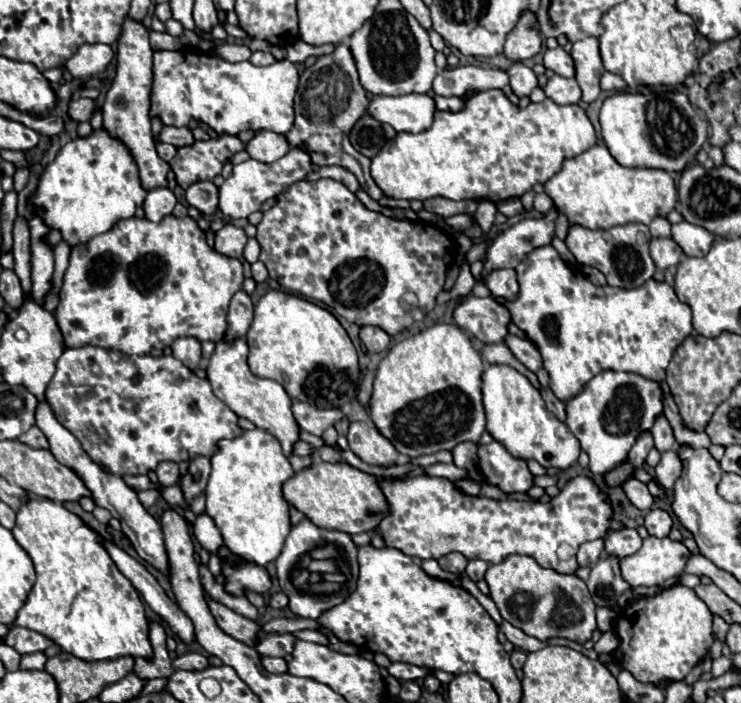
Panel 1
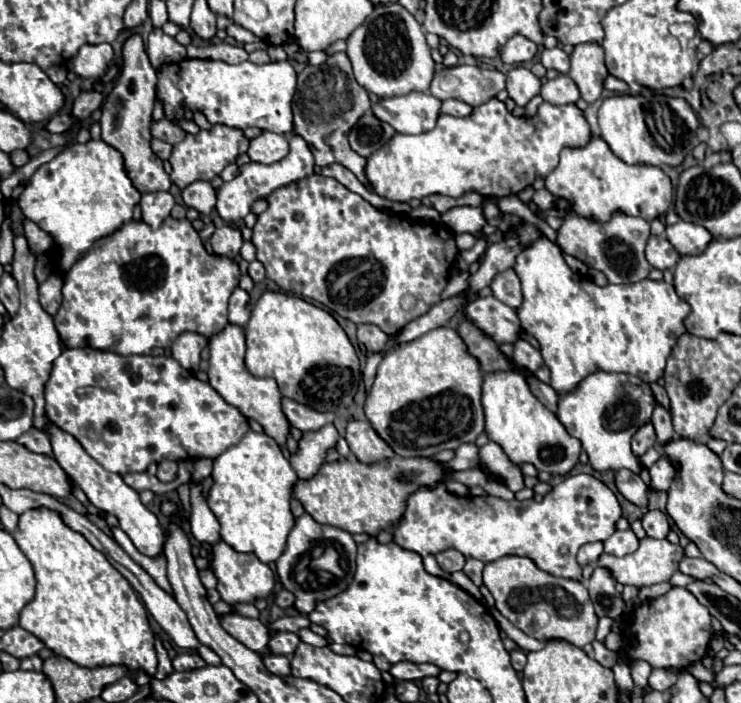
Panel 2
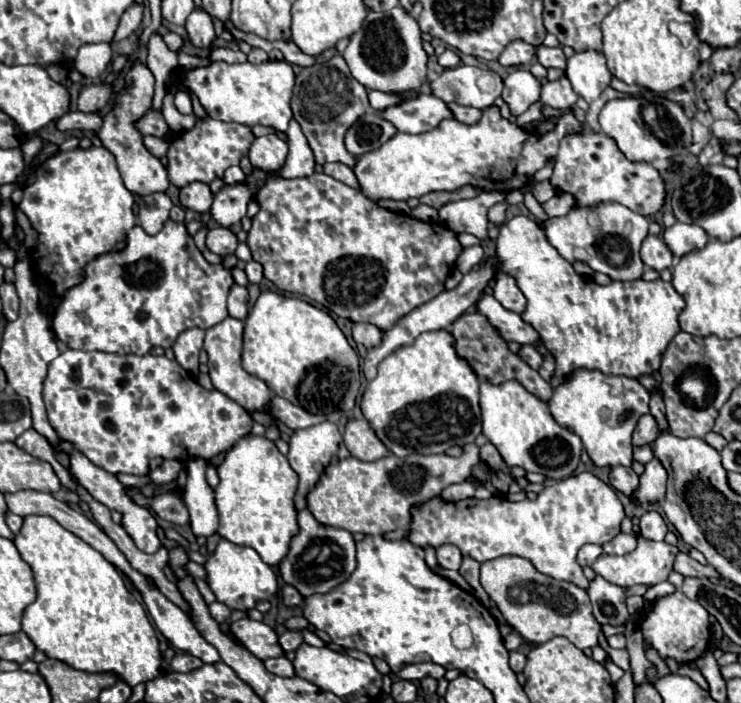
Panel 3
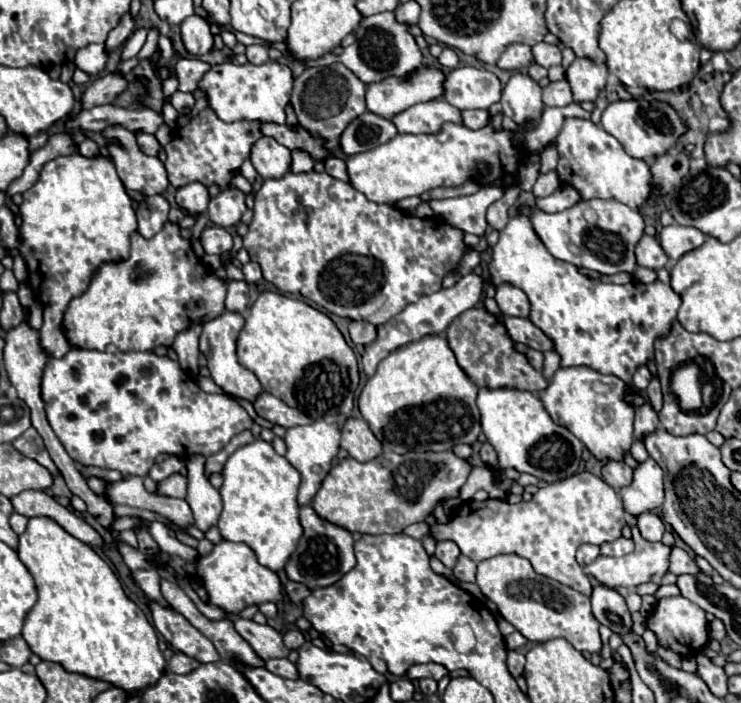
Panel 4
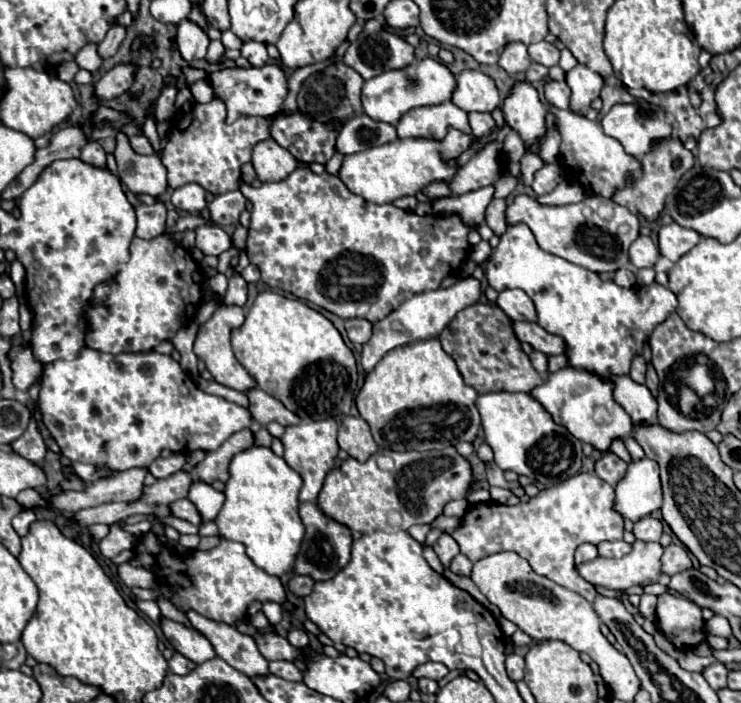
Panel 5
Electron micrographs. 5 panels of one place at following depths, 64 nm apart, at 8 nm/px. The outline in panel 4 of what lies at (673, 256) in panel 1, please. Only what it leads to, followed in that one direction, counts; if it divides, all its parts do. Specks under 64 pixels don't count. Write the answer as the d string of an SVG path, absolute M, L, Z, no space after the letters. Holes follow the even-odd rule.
M642 236L642 240L636 246L636 260L638 266L646 266L652 270L660 270L668 264L668 256L662 250L660 242L654 236Z

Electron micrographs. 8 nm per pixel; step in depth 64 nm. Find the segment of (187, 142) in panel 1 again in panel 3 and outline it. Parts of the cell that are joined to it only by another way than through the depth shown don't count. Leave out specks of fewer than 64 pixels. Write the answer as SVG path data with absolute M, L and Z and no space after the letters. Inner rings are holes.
M150 110L150 112L136 124L136 128L138 128L142 134L152 134L152 136L156 136L156 138L164 138L164 136L172 134L172 130L170 130L170 126L166 124L164 116L162 116L160 112L154 112L154 110Z

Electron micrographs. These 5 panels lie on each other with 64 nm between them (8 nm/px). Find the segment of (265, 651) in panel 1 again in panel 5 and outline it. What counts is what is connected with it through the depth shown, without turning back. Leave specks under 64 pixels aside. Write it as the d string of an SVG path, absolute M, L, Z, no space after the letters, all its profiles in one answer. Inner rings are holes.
M290 630L286 638L294 648L306 648L308 646L308 636L304 630Z

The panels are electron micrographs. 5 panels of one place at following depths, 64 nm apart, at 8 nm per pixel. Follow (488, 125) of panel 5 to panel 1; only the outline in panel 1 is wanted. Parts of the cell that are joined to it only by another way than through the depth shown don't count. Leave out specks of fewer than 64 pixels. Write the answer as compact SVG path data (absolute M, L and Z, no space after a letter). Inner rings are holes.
M434 96L434 102L436 102L438 110L450 110L450 112L462 110L462 106L464 106L464 102L456 96Z

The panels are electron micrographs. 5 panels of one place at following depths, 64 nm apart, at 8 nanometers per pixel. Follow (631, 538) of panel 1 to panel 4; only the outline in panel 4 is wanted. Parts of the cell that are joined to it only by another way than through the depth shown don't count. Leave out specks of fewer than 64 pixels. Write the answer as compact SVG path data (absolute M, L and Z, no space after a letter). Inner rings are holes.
M620 536L620 538L614 540L614 542L602 544L602 546L600 546L600 554L602 554L602 556L624 556L624 554L632 552L632 548L634 548L634 540Z

